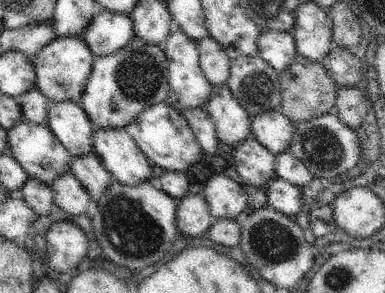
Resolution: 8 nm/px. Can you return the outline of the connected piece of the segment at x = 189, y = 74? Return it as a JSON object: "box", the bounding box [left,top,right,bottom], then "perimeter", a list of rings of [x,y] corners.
{"box":[163,26,213,114],"perimeter":[[[174,26],[170,35],[163,42],[163,49],[166,53],[166,59],[168,59],[168,79],[170,83],[170,93],[168,93],[165,102],[181,114],[184,114],[186,109],[205,107],[213,89],[212,84],[200,69],[197,42],[190,39],[182,29]]]}

